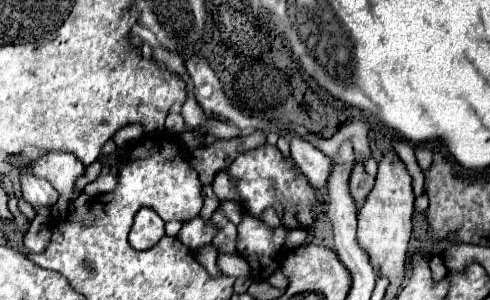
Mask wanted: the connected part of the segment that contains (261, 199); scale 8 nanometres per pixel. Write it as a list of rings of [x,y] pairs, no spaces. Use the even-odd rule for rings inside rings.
[[[264,143],[250,151],[240,151],[228,167],[230,179],[242,199],[242,211],[262,219],[262,213],[272,207],[286,229],[308,229],[324,215],[322,201],[308,177],[300,171],[290,155],[284,155],[276,145]]]

